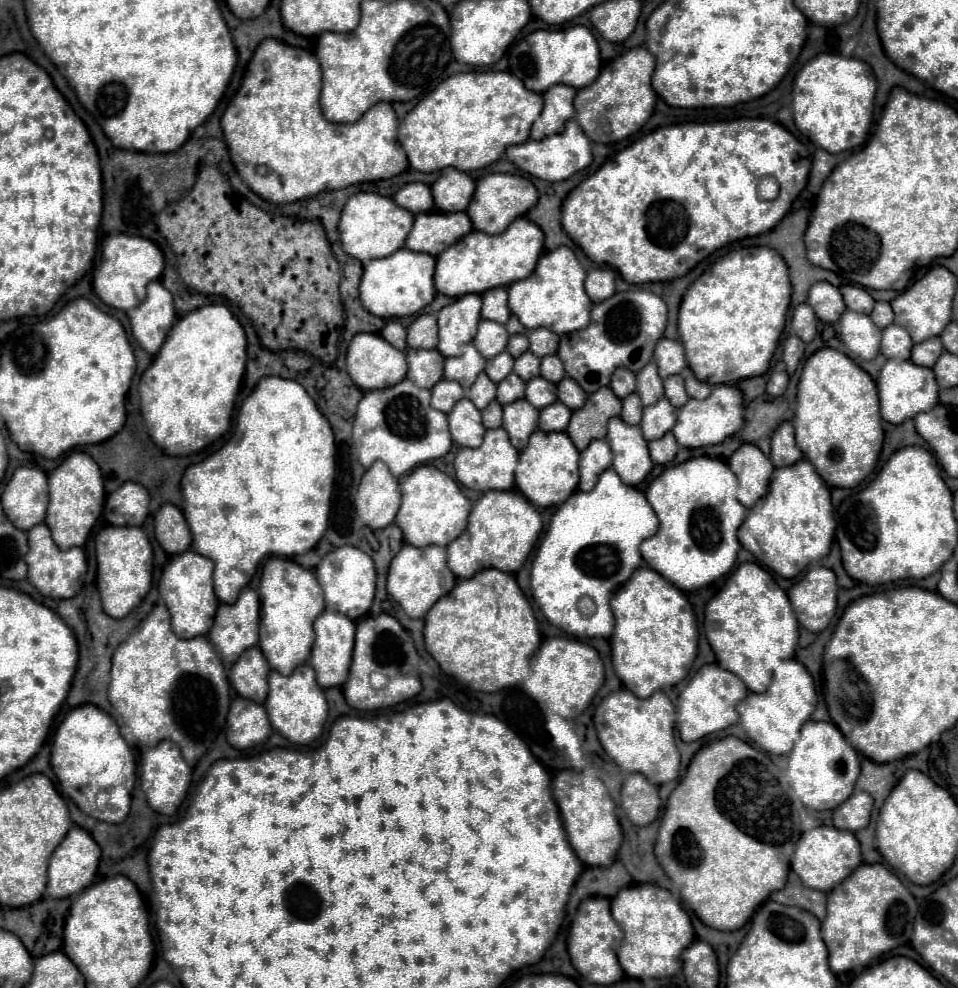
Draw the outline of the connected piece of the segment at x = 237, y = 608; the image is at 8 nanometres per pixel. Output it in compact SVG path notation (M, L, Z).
M244 588L234 604L220 604L214 626L208 634L216 652L226 664L258 644L260 598L252 588Z

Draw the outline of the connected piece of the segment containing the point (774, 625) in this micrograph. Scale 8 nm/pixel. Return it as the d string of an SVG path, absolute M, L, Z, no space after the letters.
M740 564L726 586L706 604L706 638L718 664L742 678L750 692L764 692L772 680L774 662L794 658L798 644L798 622L787 592L758 564Z

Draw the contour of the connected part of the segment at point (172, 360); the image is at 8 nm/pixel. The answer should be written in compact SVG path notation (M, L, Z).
M210 304L182 316L138 386L152 442L170 456L188 456L224 435L231 427L245 366L246 334L226 306Z

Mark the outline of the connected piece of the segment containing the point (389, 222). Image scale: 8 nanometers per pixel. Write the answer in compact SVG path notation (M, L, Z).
M358 192L348 198L342 216L340 216L340 240L344 246L344 252L358 258L360 262L386 258L388 254L394 254L404 246L404 240L412 228L414 216L412 212L396 206L392 198L372 194L372 192Z

